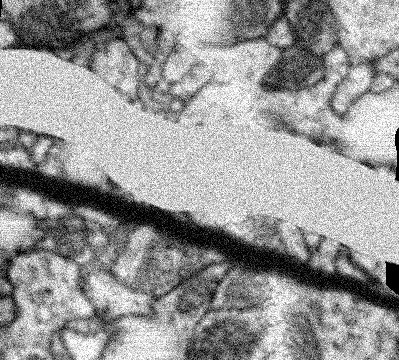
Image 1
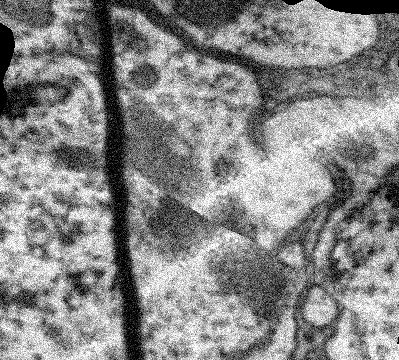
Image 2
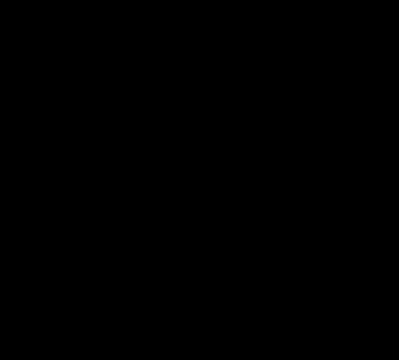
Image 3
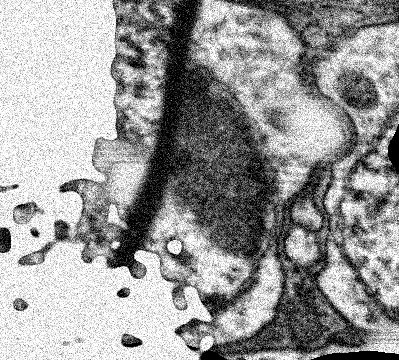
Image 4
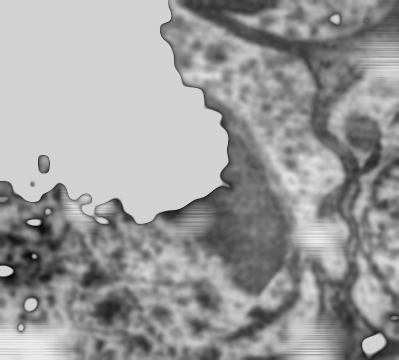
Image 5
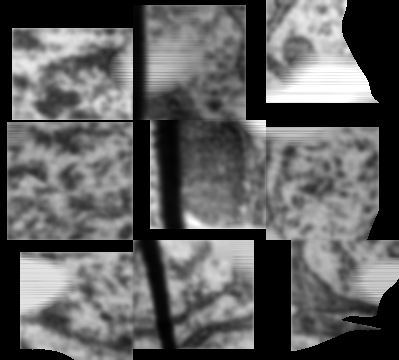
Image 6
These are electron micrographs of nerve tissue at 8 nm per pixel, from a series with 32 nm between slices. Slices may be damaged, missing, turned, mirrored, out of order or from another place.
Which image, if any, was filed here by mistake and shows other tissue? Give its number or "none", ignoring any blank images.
1

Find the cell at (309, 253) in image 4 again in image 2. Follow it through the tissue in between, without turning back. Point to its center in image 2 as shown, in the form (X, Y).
(319, 309)

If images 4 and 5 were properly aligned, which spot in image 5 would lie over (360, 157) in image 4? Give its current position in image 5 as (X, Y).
(383, 169)

